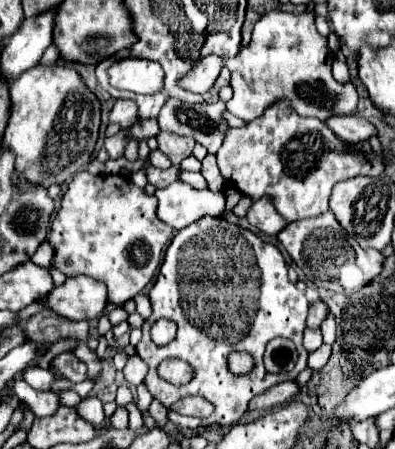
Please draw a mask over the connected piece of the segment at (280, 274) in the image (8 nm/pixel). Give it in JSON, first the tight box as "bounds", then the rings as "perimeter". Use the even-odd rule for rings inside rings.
{"bounds":[136,216,310,426],"perimeter":[[[212,216],[200,218],[178,230],[166,250],[158,278],[148,296],[152,302],[152,316],[142,326],[142,340],[136,346],[136,354],[150,366],[144,378],[148,392],[168,408],[168,418],[176,426],[230,426],[242,418],[254,396],[264,394],[280,382],[294,380],[308,366],[308,350],[302,346],[302,334],[306,330],[310,304],[304,292],[288,280],[282,252],[276,246],[262,242],[250,230]],[[158,318],[170,318],[178,324],[176,338],[166,346],[158,346],[150,338],[150,326]],[[272,338],[290,338],[296,344],[300,356],[292,372],[268,374],[264,370],[262,356]],[[232,352],[248,352],[254,358],[254,368],[248,374],[232,374],[228,370],[228,356]],[[166,358],[186,360],[194,368],[192,382],[186,386],[172,386],[158,378],[156,366]],[[190,394],[204,396],[214,404],[214,412],[208,418],[192,418],[170,410],[176,400]]]}

